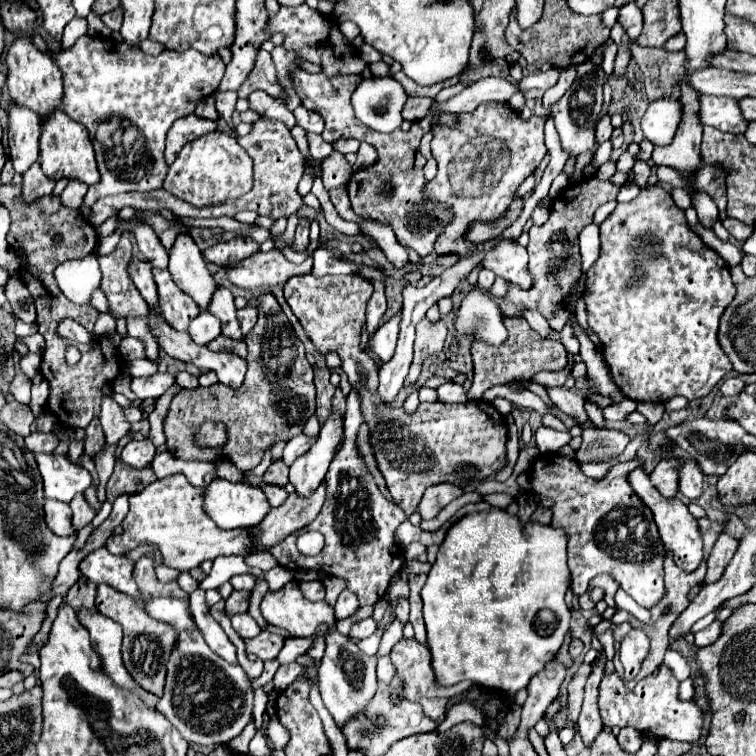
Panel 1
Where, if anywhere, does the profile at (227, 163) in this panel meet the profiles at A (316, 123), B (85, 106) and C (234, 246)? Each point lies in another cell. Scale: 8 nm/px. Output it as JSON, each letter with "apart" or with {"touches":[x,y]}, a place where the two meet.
{"A":"apart","B":{"touches":[165,175]},"C":"apart"}

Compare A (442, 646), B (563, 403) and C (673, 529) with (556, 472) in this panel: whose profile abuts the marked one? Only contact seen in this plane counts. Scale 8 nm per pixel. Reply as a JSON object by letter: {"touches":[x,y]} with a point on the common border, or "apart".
{"A":{"touches":[566,548]},"B":"apart","C":{"touches":[647,506]}}

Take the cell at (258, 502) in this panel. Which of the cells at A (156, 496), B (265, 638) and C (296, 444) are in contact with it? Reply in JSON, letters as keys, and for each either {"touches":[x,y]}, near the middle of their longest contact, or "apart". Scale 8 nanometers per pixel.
{"A":{"touches":[214,520]},"B":"apart","C":"apart"}

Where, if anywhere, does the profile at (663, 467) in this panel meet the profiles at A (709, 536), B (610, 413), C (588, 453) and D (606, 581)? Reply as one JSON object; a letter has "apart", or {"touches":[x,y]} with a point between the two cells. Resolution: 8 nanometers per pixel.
{"A":"apart","B":"apart","C":"apart","D":"apart"}

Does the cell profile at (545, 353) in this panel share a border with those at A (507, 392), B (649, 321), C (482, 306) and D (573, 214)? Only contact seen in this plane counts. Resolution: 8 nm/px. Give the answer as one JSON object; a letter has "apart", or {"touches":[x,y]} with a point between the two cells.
{"A":{"touches":[493,385]},"B":"apart","C":{"touches":[491,343]},"D":{"touches":[513,315]}}

